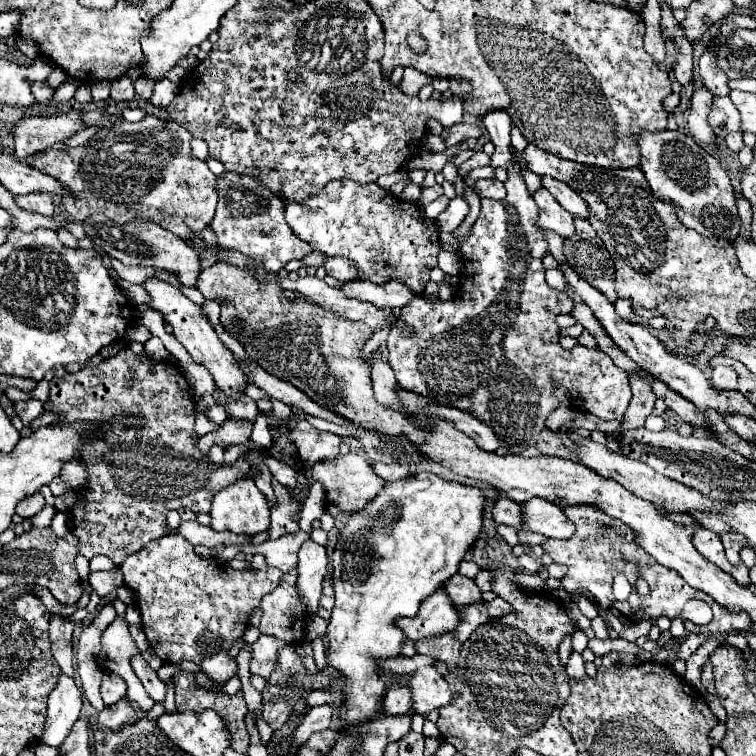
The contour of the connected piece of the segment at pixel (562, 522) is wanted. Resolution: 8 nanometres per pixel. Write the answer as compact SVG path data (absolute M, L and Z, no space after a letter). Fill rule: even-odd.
M533 498L521 506L525 508L525 526L531 532L539 532L557 540L567 540L575 534L575 524L561 512L561 508L557 508L557 504Z

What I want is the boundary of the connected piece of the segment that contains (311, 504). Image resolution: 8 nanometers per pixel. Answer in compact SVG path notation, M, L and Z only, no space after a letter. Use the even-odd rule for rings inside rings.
M313 488L313 496L309 496L309 500L305 502L305 508L301 510L299 528L303 532L311 532L311 522L315 518L321 518L323 508L325 508L325 500L321 500L321 488Z

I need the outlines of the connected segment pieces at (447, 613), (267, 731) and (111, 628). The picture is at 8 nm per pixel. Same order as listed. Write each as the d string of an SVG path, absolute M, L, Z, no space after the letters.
M439 588L421 602L415 618L399 618L395 620L395 626L401 628L409 640L439 636L457 626L457 608L449 596L445 596L445 590Z
M261 704L261 708L259 708L259 712L258 712L259 722L257 723L257 726L258 726L259 734L261 737L261 741L265 746L267 746L267 744L269 743L274 731L263 720L262 711L263 711L263 704Z
M115 618L113 624L107 626L107 630L101 636L101 652L97 654L97 664L99 668L107 668L111 672L115 672L117 676L121 676L129 688L127 698L131 702L135 702L141 710L151 710L153 700L149 700L149 694L145 692L145 688L139 684L129 660L137 654L137 646L129 634L129 624L125 622L125 618Z

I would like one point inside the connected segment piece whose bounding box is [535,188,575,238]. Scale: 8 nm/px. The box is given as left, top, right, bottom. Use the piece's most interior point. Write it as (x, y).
(551, 216)

